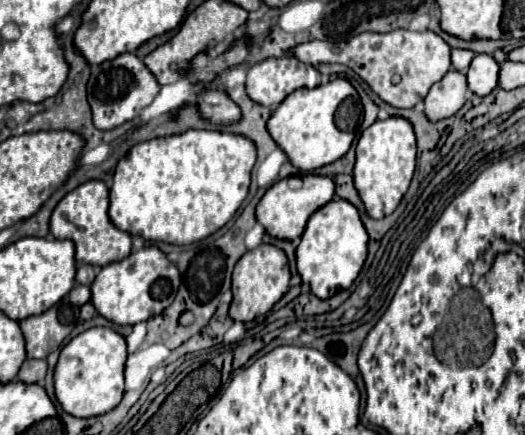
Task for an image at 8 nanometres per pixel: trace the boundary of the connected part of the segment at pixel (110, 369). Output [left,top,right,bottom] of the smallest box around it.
[55,327,127,417]

